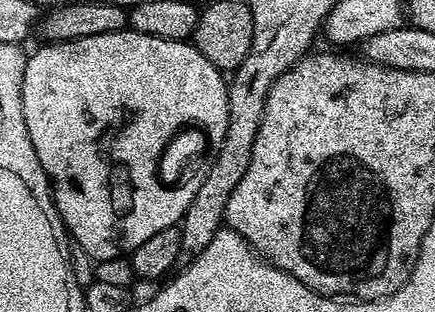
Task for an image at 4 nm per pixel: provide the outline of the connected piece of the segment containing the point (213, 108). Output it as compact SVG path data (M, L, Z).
M123 30L116 34L92 34L92 38L76 38L75 40L46 42L41 46L43 48L36 49L34 53L31 51L26 58L24 78L22 79L22 109L24 110L24 126L28 126L28 138L32 138L32 146L36 150L36 158L40 162L40 166L44 166L46 176L50 179L54 204L58 208L58 213L62 219L62 225L66 227L69 239L79 243L95 262L99 260L107 260L108 258L116 258L117 256L133 254L137 248L144 246L144 242L148 242L148 238L152 238L152 234L160 234L160 230L168 230L169 228L175 227L175 225L181 221L184 213L188 210L188 202L192 202L192 194L196 194L196 190L198 189L197 183L191 182L191 184L186 184L186 182L179 182L173 186L167 186L161 183L158 176L158 160L161 158L161 154L168 146L170 140L187 126L201 126L204 129L206 136L214 142L224 138L224 130L228 130L227 81L224 79L223 73L216 66L212 66L212 62L208 62L208 58L204 58L204 54L200 54L200 50L194 48L193 43L184 40L165 40L164 38L156 38L155 36L149 36L148 34L140 34L133 30Z

